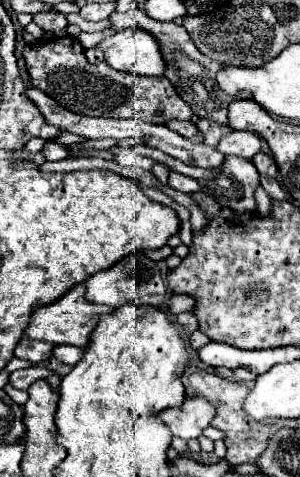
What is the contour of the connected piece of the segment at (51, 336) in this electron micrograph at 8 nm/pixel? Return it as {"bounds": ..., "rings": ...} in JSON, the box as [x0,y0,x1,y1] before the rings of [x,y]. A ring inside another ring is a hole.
{"bounds":[25,284,113,346],"rings":[[[77,284],[75,288],[71,288],[63,298],[59,298],[57,302],[39,308],[33,318],[29,328],[25,330],[27,338],[33,340],[43,340],[43,342],[51,342],[51,344],[71,344],[71,346],[87,346],[91,340],[93,330],[99,324],[99,316],[101,314],[111,314],[113,308],[109,306],[99,306],[99,304],[89,304],[85,300],[85,284]]]}

